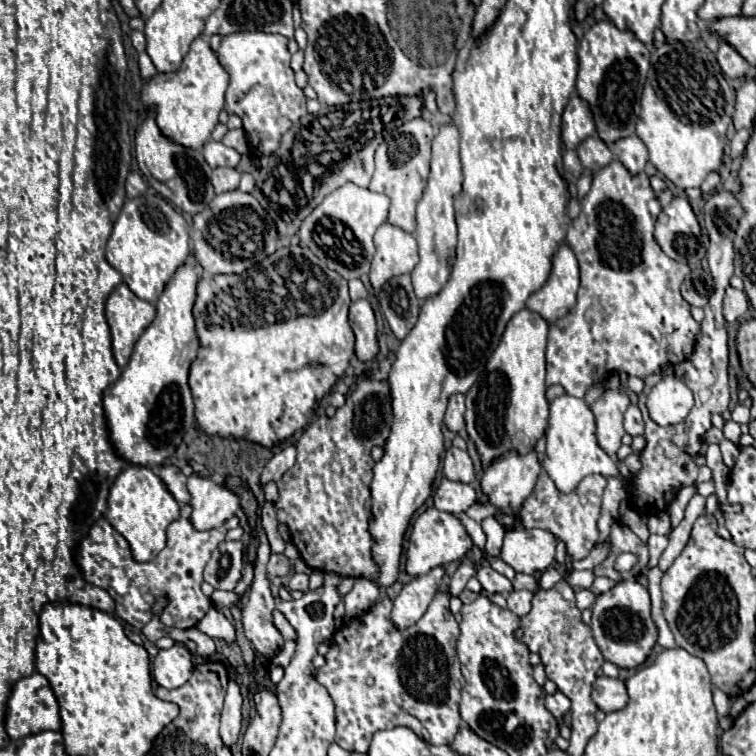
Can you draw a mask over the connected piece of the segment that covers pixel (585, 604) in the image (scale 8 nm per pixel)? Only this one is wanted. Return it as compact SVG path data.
M579 590L577 592L577 608L579 610L585 610L585 608L591 608L595 602L595 594L591 590Z

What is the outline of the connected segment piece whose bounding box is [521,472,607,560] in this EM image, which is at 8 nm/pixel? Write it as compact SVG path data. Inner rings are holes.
M541 472L533 494L521 508L521 522L525 528L543 528L553 532L561 542L565 542L567 554L573 560L583 560L599 540L597 520L601 516L601 496L605 486L607 480L601 474L589 474L571 494L563 494L555 488L553 480L545 472Z

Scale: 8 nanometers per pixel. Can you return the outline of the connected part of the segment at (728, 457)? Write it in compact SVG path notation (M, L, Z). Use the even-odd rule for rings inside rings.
M723 438L719 446L721 446L721 454L723 454L725 466L731 468L731 464L735 464L735 460L737 460L737 456L739 456L739 446L735 446L735 444L733 444L731 440L727 440L727 438Z

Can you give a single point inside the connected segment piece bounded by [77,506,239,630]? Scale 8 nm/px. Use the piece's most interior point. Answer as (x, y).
(177, 572)

